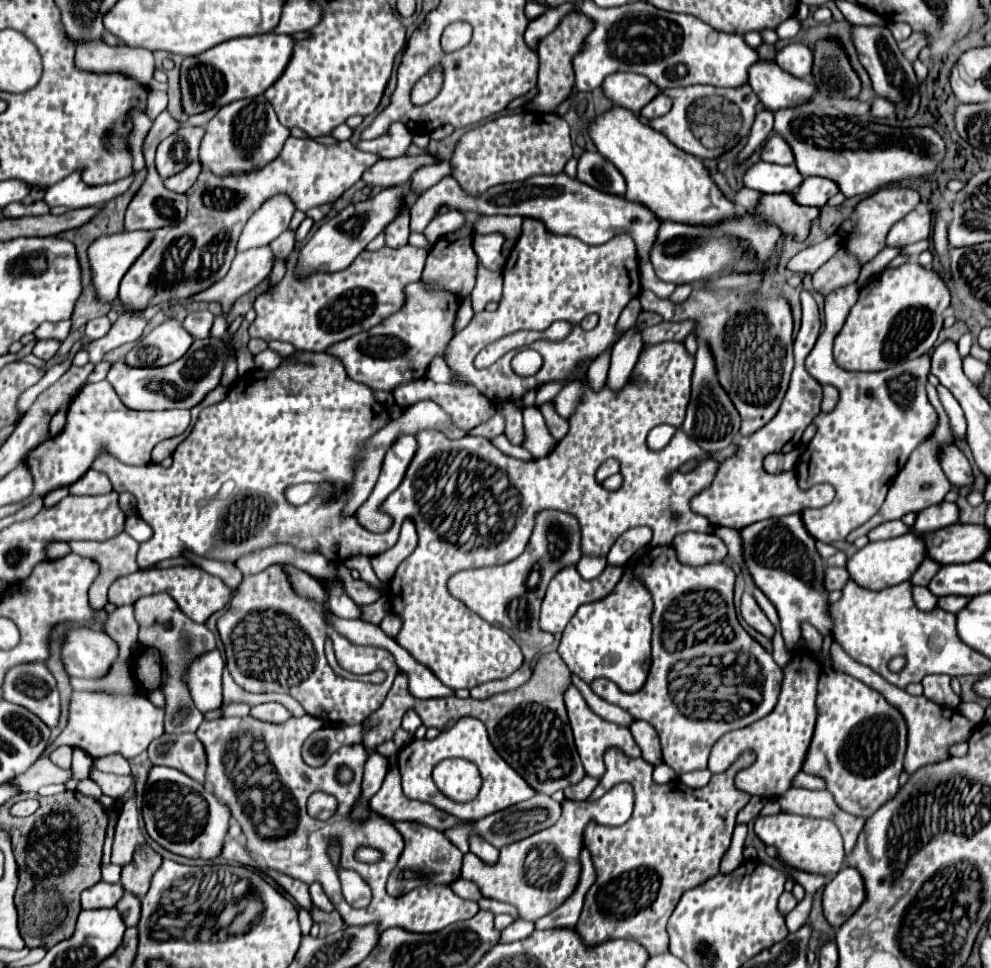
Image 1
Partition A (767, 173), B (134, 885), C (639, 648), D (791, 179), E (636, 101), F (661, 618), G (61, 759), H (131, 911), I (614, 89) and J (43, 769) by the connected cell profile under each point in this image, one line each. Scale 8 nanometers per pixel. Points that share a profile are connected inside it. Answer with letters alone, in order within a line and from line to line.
A D
B
C
E I
F
G
H
J

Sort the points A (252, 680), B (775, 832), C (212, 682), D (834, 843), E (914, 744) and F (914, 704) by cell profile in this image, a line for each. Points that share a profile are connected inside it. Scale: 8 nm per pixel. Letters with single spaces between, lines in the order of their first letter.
A
B D
C
E F

